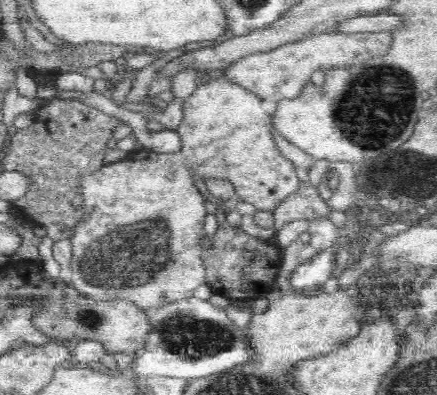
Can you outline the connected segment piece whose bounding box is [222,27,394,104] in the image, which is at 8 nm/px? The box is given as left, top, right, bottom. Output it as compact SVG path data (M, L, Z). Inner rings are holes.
M324 29L323 32L311 31L304 33L298 40L287 41L286 44L279 45L278 48L272 48L266 52L254 52L248 56L242 57L233 63L226 70L222 70L230 80L237 81L238 84L250 89L261 99L280 103L285 99L293 99L306 88L314 72L328 72L328 70L346 70L354 68L360 62L366 62L370 58L378 58L386 52L390 52L393 46L394 32L392 29L375 29L370 32L369 29L363 29L362 32L346 32L345 29Z

